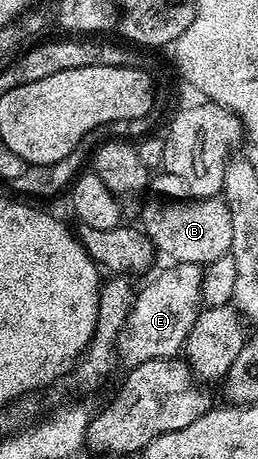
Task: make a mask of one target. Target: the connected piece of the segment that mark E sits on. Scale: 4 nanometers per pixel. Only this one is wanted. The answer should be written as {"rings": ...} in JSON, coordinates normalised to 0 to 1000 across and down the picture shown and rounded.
{"rings":[[[682,571],[655,577],[570,623],[535,630],[516,673],[484,712],[453,732],[450,778],[512,802],[554,789],[678,780],[705,769],[725,732],[752,715],[756,697],[787,673],[783,610],[791,582],[756,571]]]}

